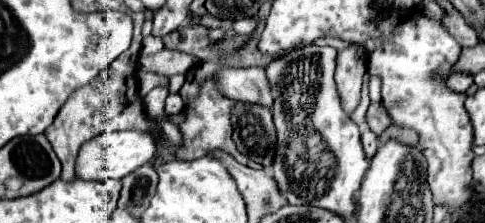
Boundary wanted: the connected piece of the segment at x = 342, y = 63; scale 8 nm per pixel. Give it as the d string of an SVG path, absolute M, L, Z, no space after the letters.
M351 44L349 48L337 52L335 84L341 98L341 106L347 114L351 114L359 104L359 92L365 70L367 70L367 52L361 46Z

